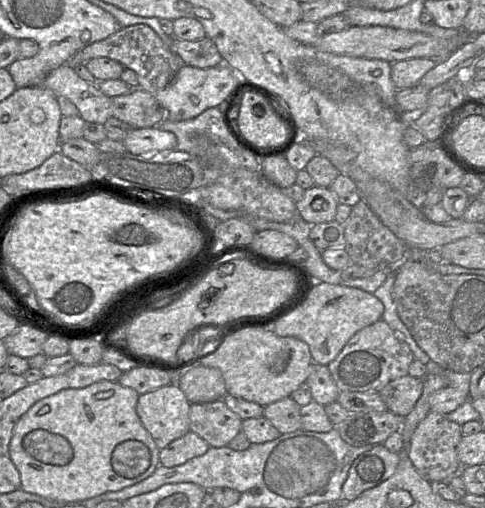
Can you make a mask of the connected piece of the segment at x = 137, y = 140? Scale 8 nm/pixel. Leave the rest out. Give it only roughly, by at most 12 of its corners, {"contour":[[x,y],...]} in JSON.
{"contour":[[159,126],[128,128],[126,151],[153,156],[175,149],[174,133]]}

